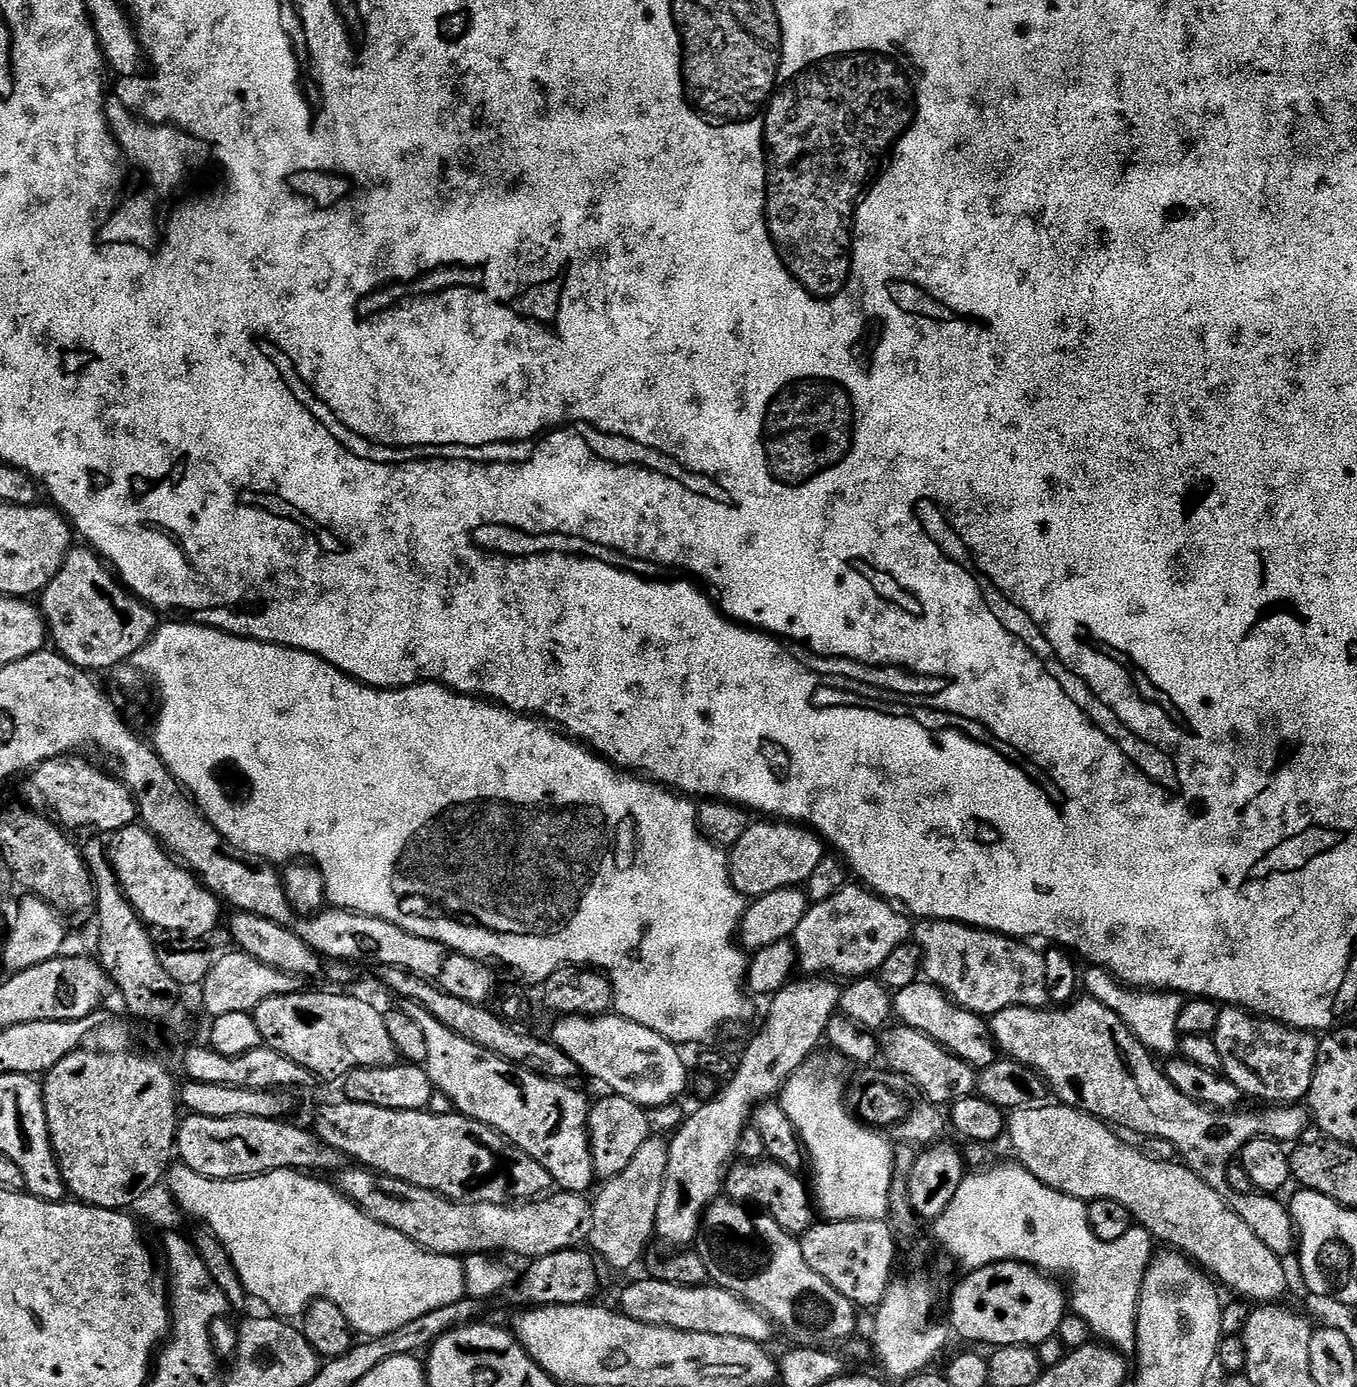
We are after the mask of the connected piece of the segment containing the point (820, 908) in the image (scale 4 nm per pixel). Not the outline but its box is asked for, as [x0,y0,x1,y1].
[794,882,913,978]

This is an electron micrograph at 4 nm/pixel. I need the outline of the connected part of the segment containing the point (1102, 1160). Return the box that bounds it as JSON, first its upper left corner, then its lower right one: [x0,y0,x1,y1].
[1006,1106,1288,1304]

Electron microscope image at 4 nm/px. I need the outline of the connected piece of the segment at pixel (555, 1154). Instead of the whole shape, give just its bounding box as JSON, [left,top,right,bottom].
[418,1011,596,1195]

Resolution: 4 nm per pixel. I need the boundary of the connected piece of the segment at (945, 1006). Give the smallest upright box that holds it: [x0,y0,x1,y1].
[892,982,998,1069]

